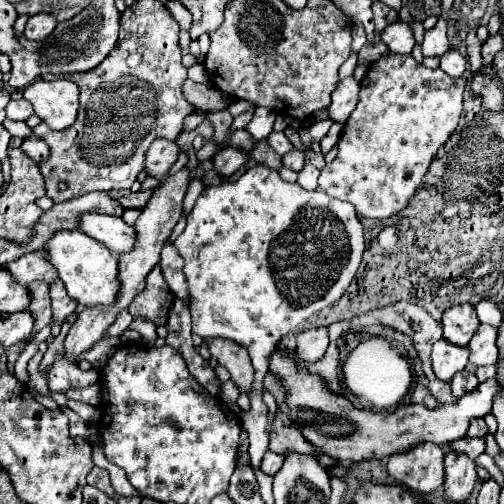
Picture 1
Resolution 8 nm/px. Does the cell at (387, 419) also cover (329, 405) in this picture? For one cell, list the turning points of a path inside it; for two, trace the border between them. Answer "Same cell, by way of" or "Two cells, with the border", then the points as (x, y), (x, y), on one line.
Same cell, by way of (359, 417)

